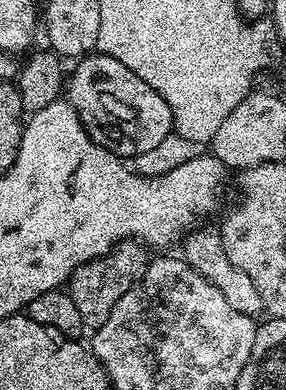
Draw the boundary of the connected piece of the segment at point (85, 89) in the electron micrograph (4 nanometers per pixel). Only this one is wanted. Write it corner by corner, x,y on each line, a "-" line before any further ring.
92,52
78,59
74,66
75,71
72,74
70,71
65,82
65,98
77,112
85,132
89,132
89,136
94,142
101,144
101,148
124,160
131,160
134,154
153,153
167,137
172,137
173,123
169,104
165,104
165,100
157,96
157,92
153,92
153,88
149,88
149,84
145,84
141,76
137,76
137,72
129,72
129,68
121,64
121,60
113,60
113,56
108,54

